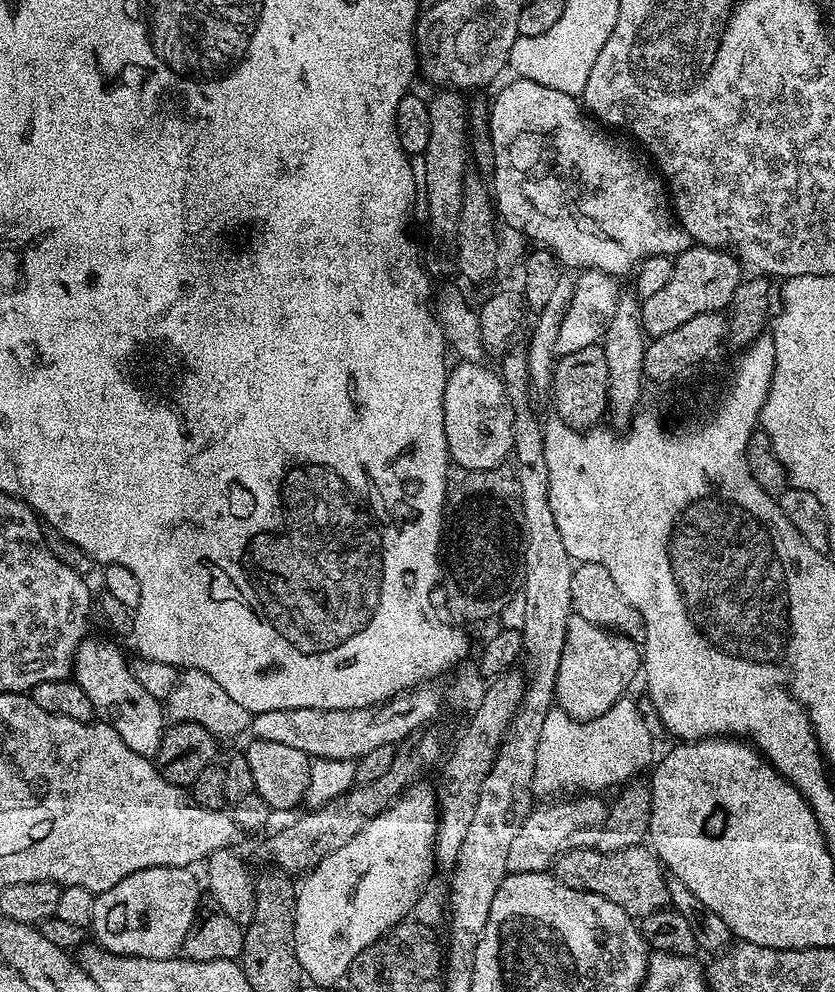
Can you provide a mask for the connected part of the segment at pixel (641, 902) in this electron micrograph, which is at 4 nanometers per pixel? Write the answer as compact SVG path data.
M635 844L617 852L600 852L596 848L575 848L556 857L554 875L558 882L562 882L574 890L593 892L606 897L610 902L614 902L614 906L622 906L622 910L626 910L626 914L633 918L646 917L651 912L657 912L659 908L669 907L670 904L666 869L651 847L644 844Z

